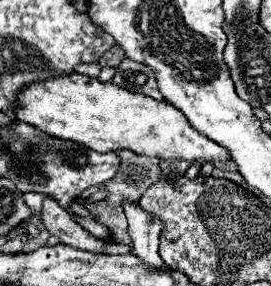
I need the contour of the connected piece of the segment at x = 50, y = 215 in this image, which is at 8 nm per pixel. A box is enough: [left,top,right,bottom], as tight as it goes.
[39,199,129,255]

